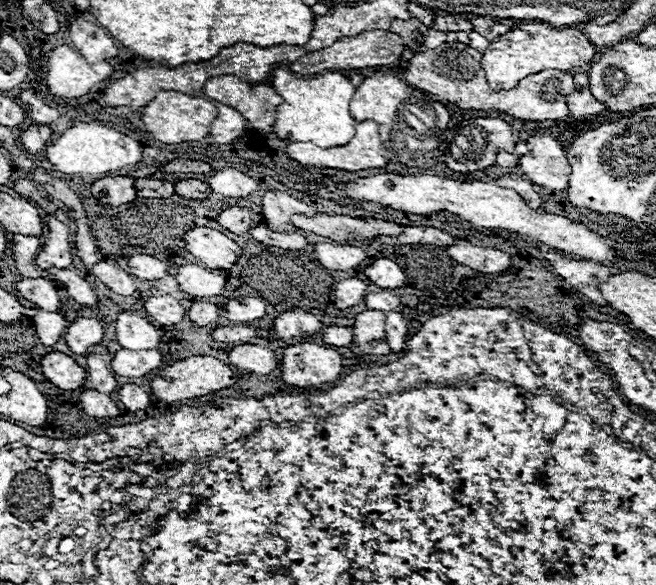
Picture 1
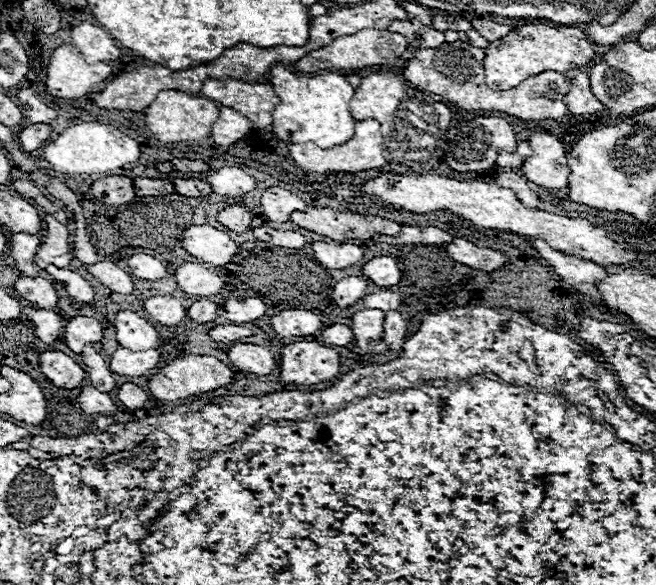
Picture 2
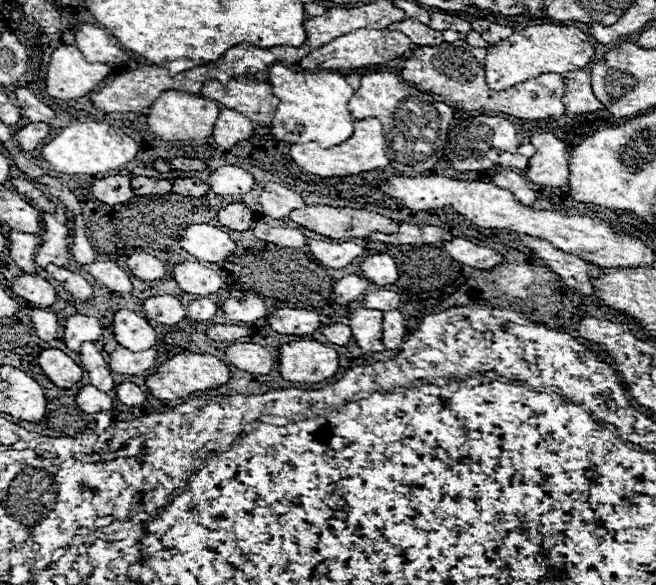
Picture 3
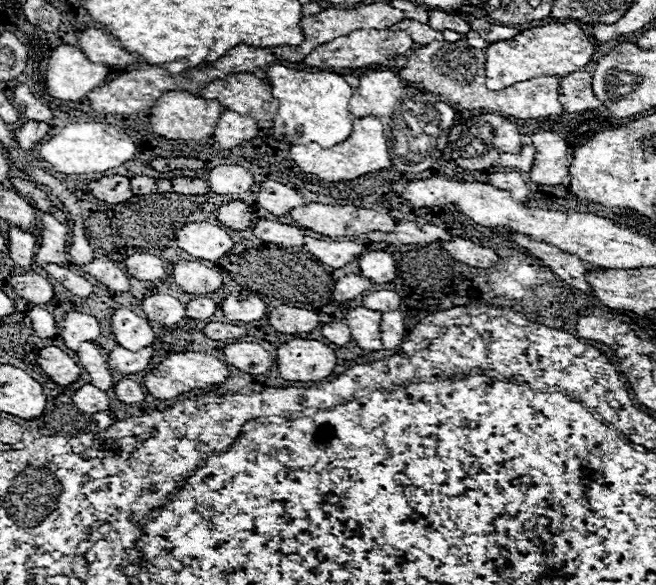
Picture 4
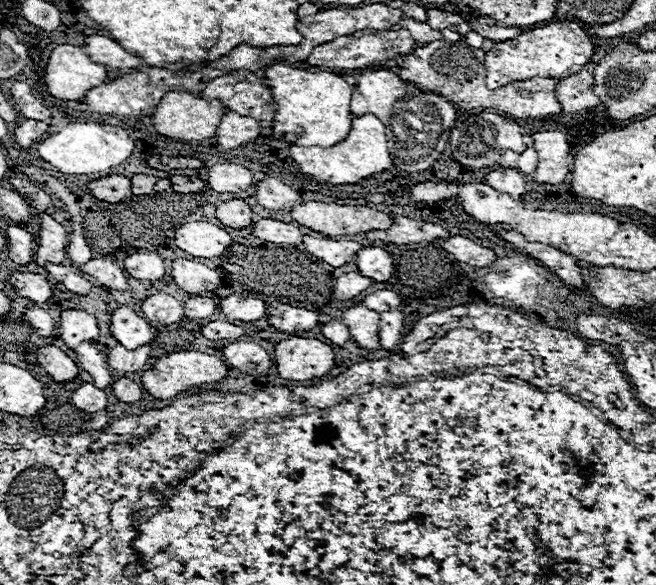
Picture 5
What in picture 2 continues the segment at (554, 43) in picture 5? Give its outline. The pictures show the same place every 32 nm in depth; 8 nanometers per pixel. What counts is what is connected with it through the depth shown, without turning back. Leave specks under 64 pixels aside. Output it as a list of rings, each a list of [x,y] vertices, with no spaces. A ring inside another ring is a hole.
[[[528,24],[520,26],[520,30],[512,30],[506,38],[492,42],[486,48],[484,70],[486,70],[486,84],[492,90],[506,90],[514,88],[518,82],[526,80],[528,76],[536,76],[546,70],[554,72],[568,72],[588,64],[594,56],[594,46],[584,32],[574,26],[548,26],[548,24]]]

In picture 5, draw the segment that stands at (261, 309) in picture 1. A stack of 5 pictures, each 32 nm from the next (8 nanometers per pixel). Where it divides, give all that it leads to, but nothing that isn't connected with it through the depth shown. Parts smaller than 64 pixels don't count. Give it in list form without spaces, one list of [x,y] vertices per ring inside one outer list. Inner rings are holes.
[[[230,294],[220,302],[220,310],[228,320],[242,320],[254,322],[266,316],[266,304],[254,296],[240,296]]]

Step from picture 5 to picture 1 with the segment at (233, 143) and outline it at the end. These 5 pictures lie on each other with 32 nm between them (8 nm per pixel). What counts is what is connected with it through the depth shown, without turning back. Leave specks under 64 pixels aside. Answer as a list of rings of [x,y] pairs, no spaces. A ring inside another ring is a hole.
[[[214,102],[214,106],[218,108],[218,116],[210,128],[210,136],[216,144],[232,144],[248,132],[248,120],[242,118],[242,114],[220,102]]]

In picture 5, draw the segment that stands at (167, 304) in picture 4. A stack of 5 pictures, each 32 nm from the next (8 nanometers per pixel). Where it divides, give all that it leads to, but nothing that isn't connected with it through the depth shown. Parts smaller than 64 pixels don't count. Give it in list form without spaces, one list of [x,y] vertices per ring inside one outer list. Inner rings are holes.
[[[164,292],[144,298],[142,312],[150,322],[158,322],[158,324],[174,324],[174,322],[180,322],[184,316],[182,302]]]

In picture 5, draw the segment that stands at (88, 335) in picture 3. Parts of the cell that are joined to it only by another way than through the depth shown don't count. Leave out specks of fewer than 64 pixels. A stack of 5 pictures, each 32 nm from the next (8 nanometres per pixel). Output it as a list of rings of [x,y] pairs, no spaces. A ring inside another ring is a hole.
[[[74,308],[62,310],[58,324],[60,324],[60,338],[68,348],[74,348],[86,340],[94,340],[100,332],[98,322],[92,314]]]

